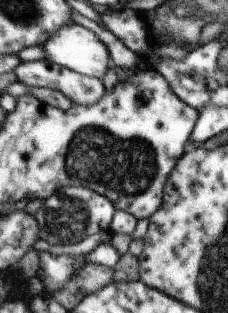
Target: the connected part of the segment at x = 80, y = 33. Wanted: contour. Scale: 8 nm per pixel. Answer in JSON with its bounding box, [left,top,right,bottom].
[42,22,112,79]

